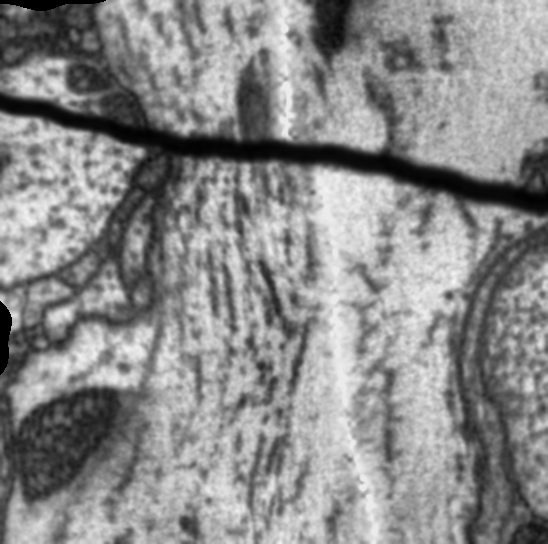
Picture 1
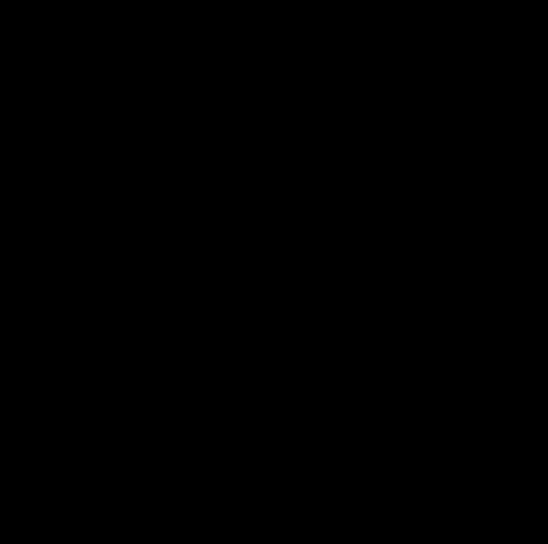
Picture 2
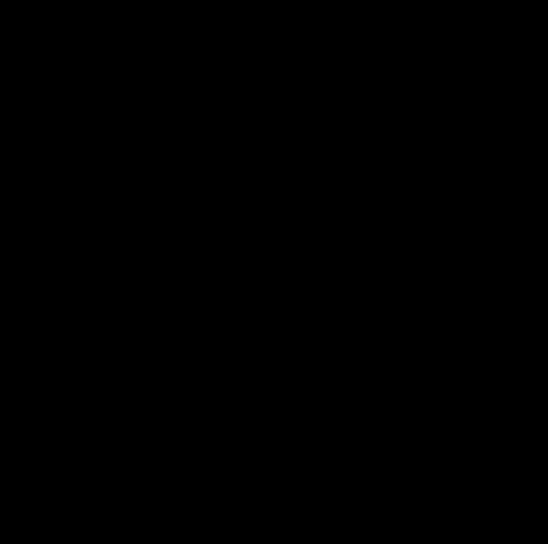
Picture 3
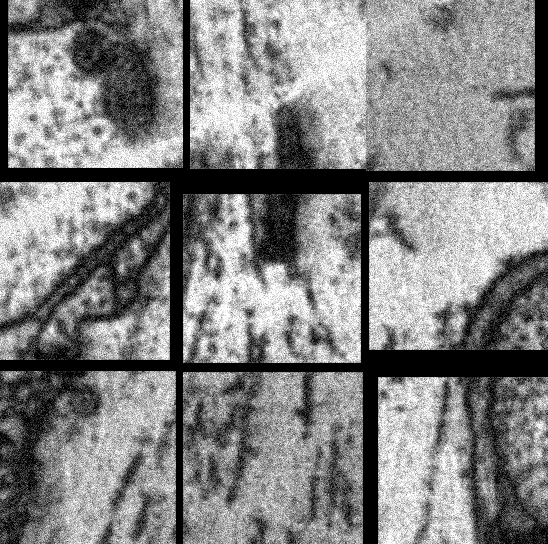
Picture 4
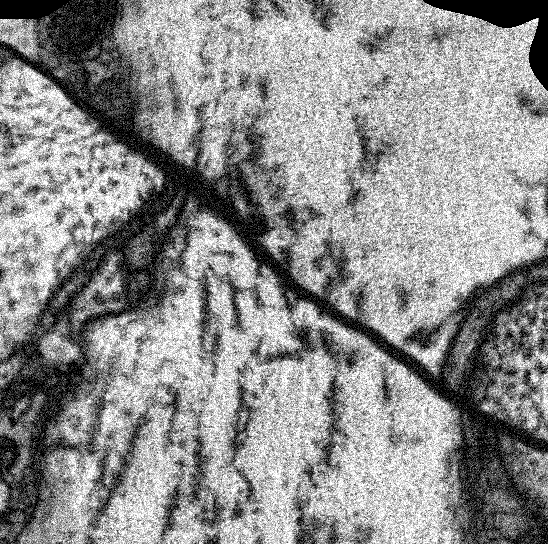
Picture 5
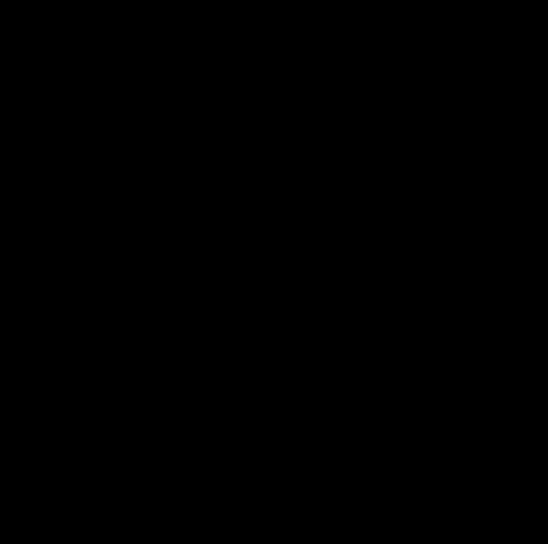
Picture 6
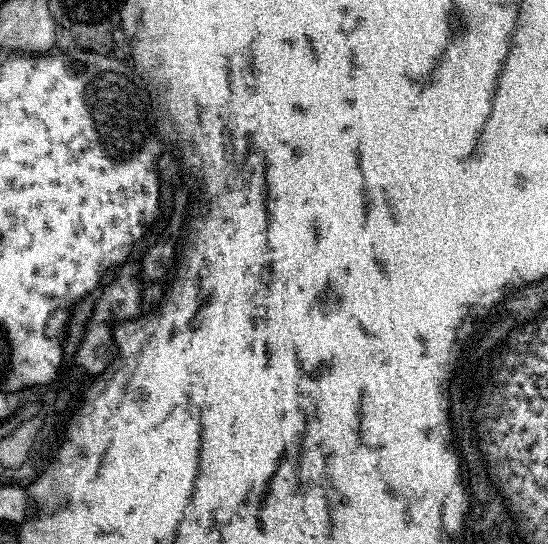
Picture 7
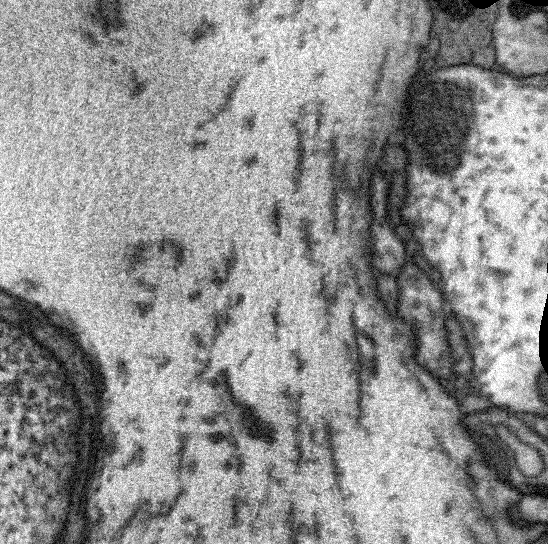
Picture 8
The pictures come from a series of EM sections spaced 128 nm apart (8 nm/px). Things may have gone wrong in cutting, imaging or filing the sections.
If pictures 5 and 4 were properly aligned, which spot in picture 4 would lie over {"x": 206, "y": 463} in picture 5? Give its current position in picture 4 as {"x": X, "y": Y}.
{"x": 198, "y": 473}

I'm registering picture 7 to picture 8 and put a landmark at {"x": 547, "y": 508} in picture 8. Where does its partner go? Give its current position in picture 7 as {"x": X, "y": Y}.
{"x": 4, "y": 504}

